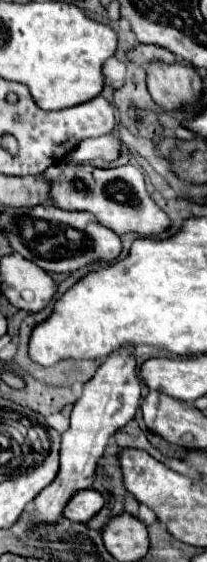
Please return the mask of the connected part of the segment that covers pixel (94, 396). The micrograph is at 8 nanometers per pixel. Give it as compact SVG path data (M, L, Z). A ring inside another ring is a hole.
M132 347L114 351L94 373L94 377L84 385L84 393L74 403L70 415L70 429L62 433L60 471L56 479L48 487L44 487L32 503L34 523L56 523L62 515L64 503L68 503L72 493L78 489L88 489L92 485L96 465L104 453L108 437L124 427L140 407L140 379L136 375L136 361L130 351Z

